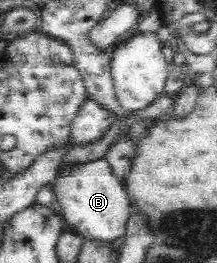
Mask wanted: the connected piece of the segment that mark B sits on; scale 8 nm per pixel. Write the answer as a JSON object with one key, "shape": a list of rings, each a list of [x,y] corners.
{"shape":[[[105,158],[89,162],[85,165],[76,165],[72,169],[64,169],[61,175],[52,182],[54,197],[59,202],[61,218],[66,220],[68,226],[74,228],[74,233],[88,240],[104,240],[113,242],[116,238],[124,236],[129,216],[132,214],[131,202],[126,189],[112,173],[112,167]]]}

